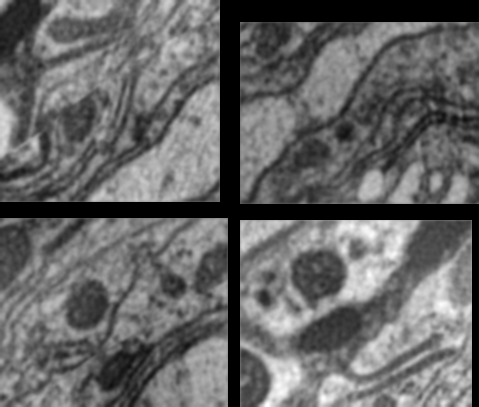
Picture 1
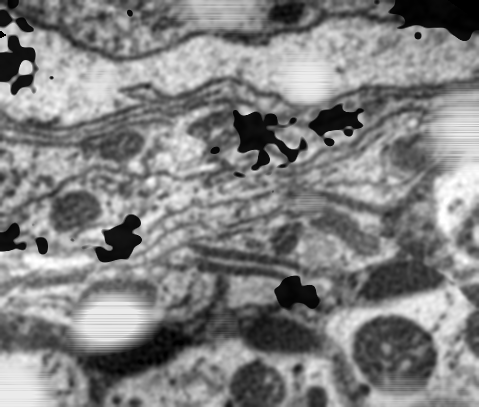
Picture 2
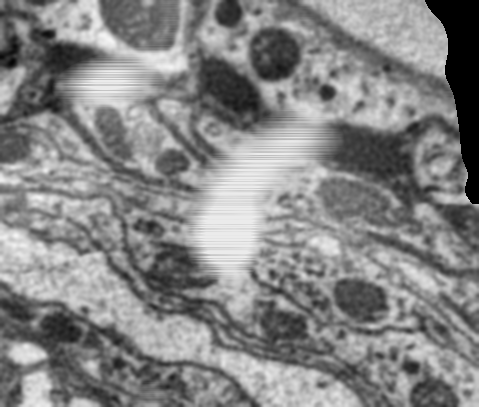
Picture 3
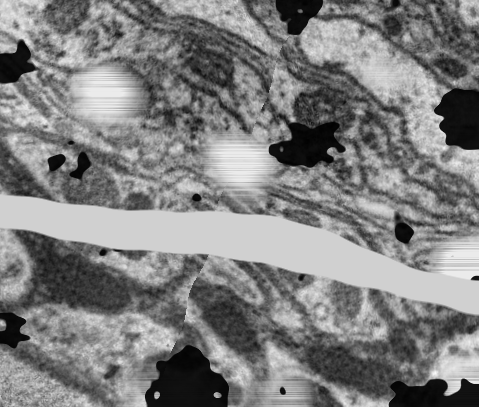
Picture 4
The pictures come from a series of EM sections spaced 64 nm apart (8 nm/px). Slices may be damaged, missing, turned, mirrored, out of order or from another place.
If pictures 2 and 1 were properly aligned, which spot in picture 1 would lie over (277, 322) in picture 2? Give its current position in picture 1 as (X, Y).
(342, 339)

